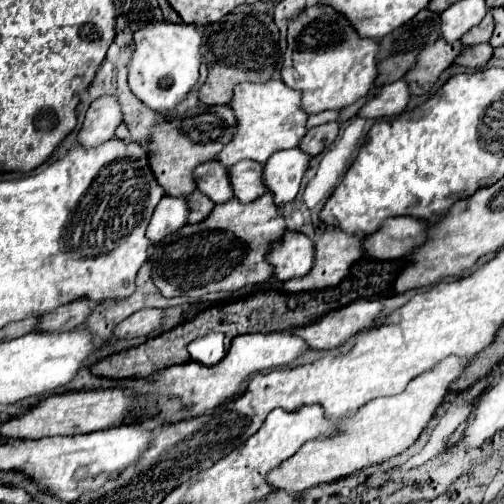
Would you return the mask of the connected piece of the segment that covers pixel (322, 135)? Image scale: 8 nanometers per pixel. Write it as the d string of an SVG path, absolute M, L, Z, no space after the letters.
M336 121L324 123L324 125L320 125L320 127L310 129L310 131L302 137L302 141L298 143L298 149L302 149L304 153L308 153L310 157L316 157L316 155L320 155L328 145L334 143L336 135L338 135L338 123L336 123Z

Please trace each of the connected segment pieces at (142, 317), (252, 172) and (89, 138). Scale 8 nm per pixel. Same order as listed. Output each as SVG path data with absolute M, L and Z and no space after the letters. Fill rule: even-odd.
M142 309L128 319L124 319L116 329L114 337L118 339L132 339L132 337L146 337L158 323L162 321L162 311L158 309Z
M238 161L236 165L228 167L228 177L234 197L240 203L250 203L260 195L268 193L268 189L262 187L260 175L262 175L262 165L258 165L256 161Z
M98 97L84 119L84 125L78 133L78 143L84 149L98 147L106 139L114 137L116 127L122 123L122 111L114 97Z

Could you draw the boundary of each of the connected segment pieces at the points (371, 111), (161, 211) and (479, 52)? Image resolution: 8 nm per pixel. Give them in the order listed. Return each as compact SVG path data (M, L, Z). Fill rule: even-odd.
M394 81L376 89L374 97L366 101L366 105L356 113L362 119L378 119L400 115L410 99L410 91L406 89L406 81Z
M162 197L158 207L154 209L154 215L148 223L146 237L152 243L158 243L164 235L178 231L182 225L186 225L188 205L186 199L180 197Z
M478 43L478 45L470 45L462 49L460 55L454 59L454 63L464 67L480 67L488 63L490 57L492 57L492 47L488 43Z

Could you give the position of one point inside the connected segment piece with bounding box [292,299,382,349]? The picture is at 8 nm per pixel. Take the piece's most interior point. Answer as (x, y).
(331, 331)

